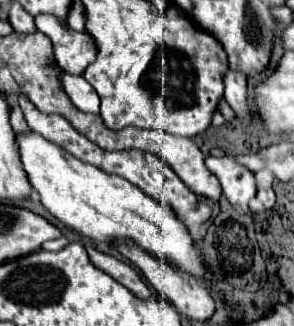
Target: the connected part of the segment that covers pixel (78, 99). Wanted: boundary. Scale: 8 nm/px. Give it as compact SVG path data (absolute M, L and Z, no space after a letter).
M55 61L55 69L61 76L61 84L63 88L69 92L71 102L83 110L83 112L91 112L91 114L99 114L99 96L93 90L93 86L83 78L83 76L69 76L69 72L61 72L59 64Z

